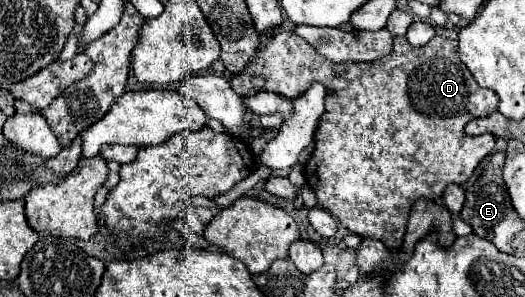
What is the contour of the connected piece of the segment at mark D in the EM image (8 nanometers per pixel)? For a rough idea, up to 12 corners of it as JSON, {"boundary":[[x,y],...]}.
{"boundary":[[273,30],[239,96],[329,90],[319,206],[401,248],[417,198],[467,182],[499,96],[457,40],[335,64]]}

